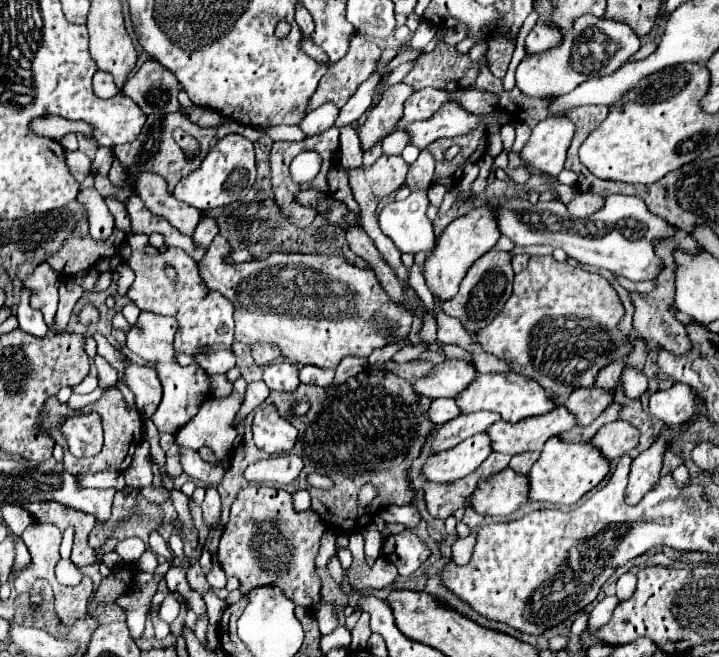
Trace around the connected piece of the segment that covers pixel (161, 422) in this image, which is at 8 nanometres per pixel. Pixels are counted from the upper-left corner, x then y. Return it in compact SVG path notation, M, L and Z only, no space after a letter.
M143 311L137 319L137 325L127 333L127 341L125 341L125 345L131 353L135 353L155 365L157 377L163 385L163 399L161 399L157 411L151 415L151 421L155 423L155 427L161 433L175 433L181 429L181 425L185 425L189 419L193 419L193 415L197 415L201 403L209 397L209 389L211 389L209 375L203 367L199 367L197 363L181 367L177 363L177 359L173 355L175 331L177 331L177 321L173 317L161 317L161 315Z

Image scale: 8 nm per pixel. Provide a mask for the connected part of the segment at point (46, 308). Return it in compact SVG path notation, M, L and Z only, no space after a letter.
M48 263L40 264L31 275L27 275L23 279L23 285L31 288L33 296L30 305L35 309L40 309L43 313L45 322L49 330L53 333L62 333L54 326L56 314L56 306L54 300L58 300L58 288L62 283L63 278L59 273L53 271Z

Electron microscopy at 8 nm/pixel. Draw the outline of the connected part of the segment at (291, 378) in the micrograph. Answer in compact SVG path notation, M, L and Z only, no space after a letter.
M271 363L263 369L263 381L271 391L291 393L299 385L299 367L293 363Z

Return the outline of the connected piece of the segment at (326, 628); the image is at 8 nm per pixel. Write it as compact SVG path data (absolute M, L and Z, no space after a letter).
M321 601L314 611L322 635L330 634L339 624L333 604Z

